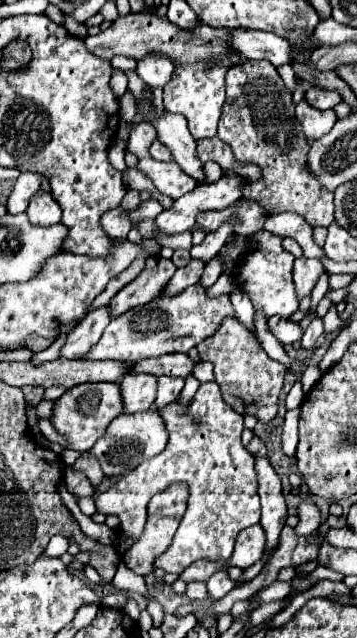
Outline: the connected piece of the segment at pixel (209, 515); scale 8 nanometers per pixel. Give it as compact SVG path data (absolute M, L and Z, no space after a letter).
M215 381L201 383L187 407L173 403L161 413L169 431L167 447L101 493L95 503L97 511L115 513L121 521L119 531L139 539L151 497L157 491L165 491L171 483L183 481L189 485L189 505L173 545L155 561L155 567L167 573L181 573L199 559L227 561L239 531L259 523L261 517L255 459L241 443L243 417L223 403Z

